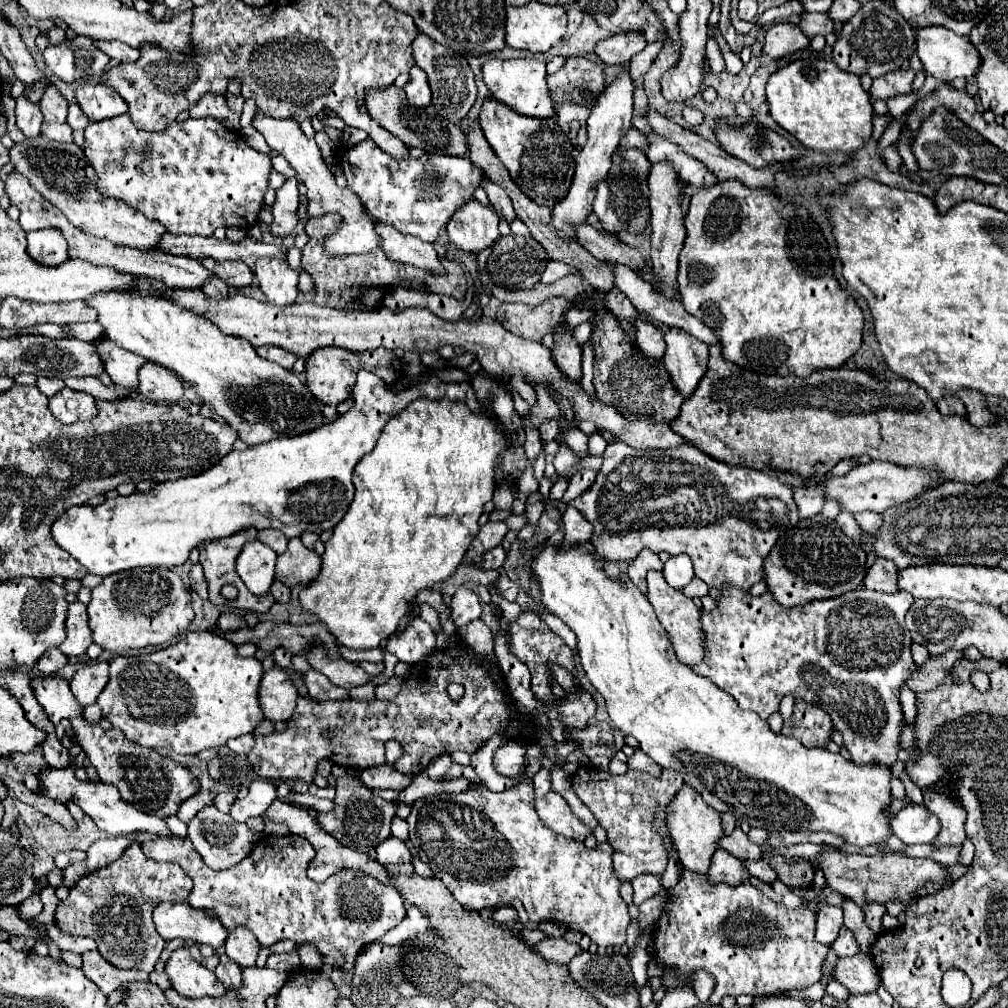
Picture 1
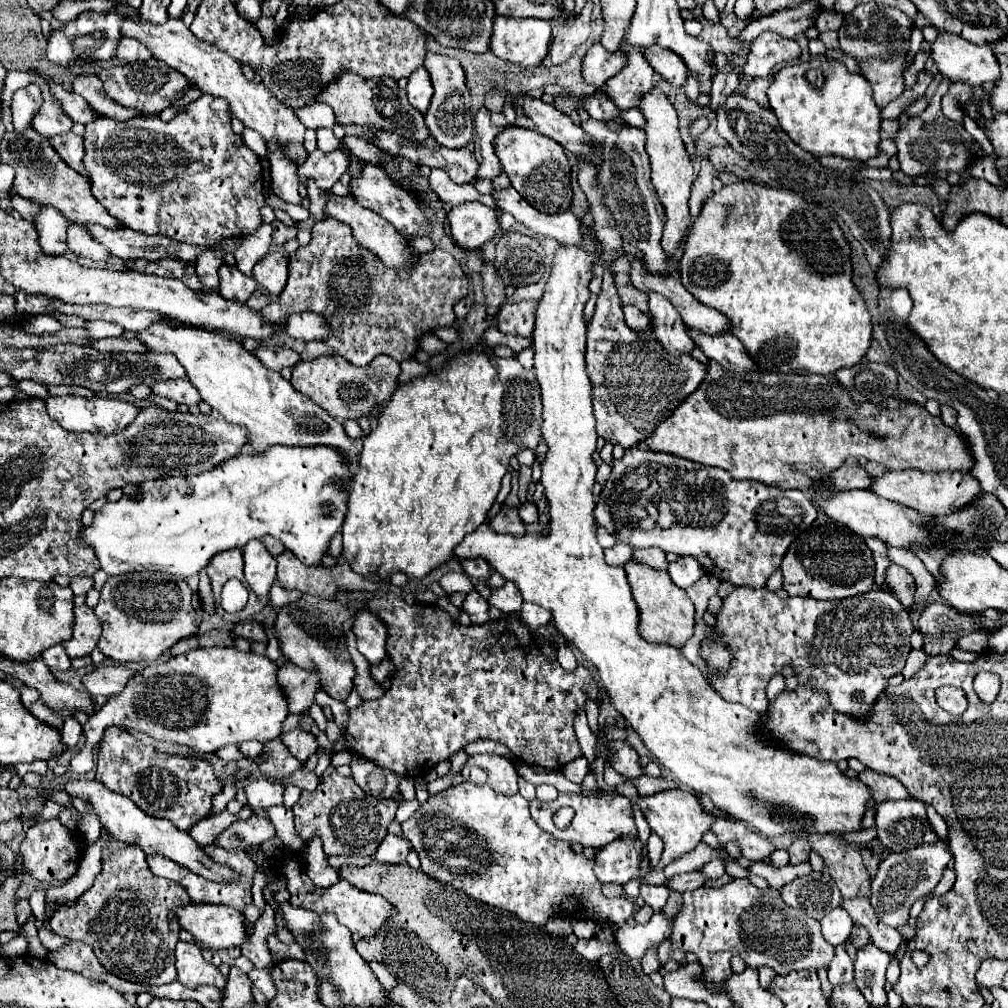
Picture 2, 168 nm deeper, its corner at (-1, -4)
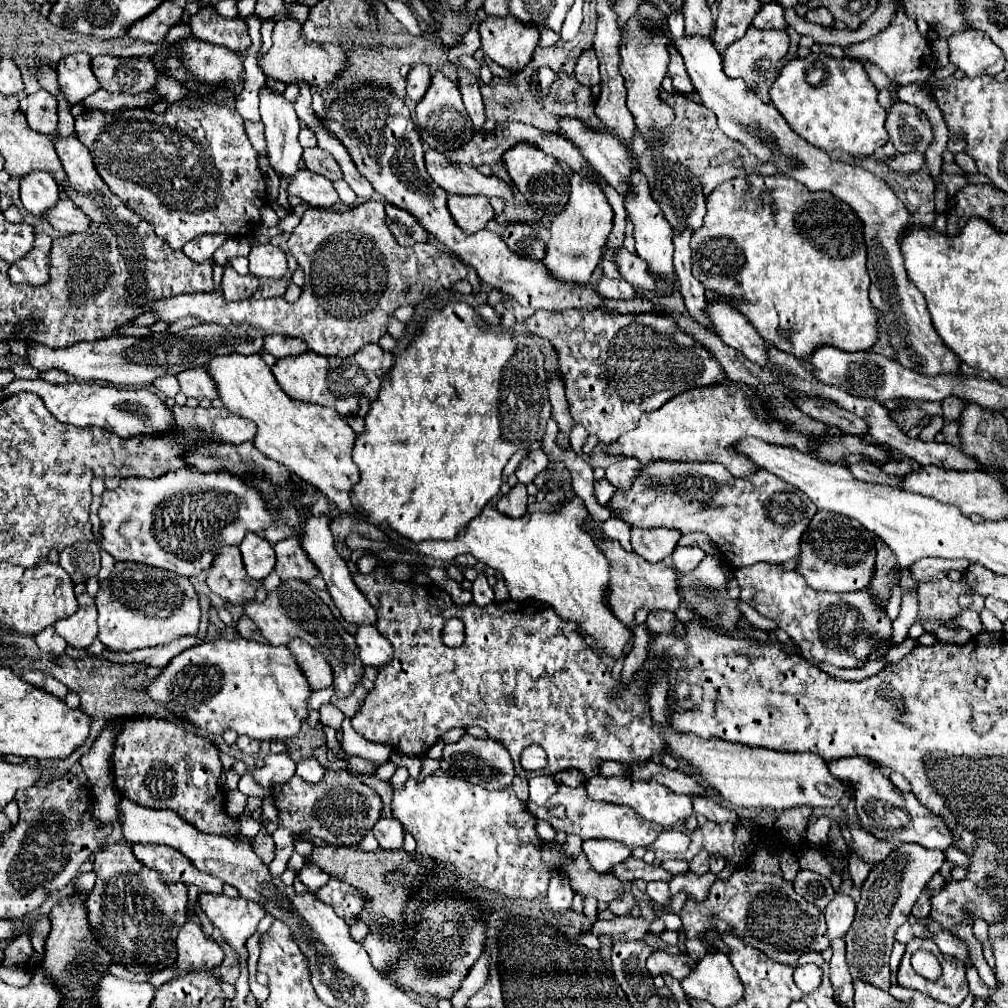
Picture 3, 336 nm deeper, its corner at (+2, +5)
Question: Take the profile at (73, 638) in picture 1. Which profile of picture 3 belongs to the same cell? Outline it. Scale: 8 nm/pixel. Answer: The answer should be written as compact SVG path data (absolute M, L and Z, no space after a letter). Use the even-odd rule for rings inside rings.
M87 593L79 595L77 601L77 613L67 617L67 621L57 621L53 627L67 641L67 645L75 649L87 649L97 637L97 609L93 597Z

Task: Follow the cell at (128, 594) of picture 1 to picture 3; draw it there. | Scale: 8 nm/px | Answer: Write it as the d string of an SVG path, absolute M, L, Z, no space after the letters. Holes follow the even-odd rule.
M117 563L111 577L103 579L95 595L99 611L97 639L109 651L135 651L169 643L183 635L197 635L199 601L187 577L143 563Z

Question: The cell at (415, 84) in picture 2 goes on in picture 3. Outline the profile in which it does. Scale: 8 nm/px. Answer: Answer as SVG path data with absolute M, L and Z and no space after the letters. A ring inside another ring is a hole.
M415 65L407 75L407 97L411 97L415 103L423 99L431 85L431 71L427 65Z

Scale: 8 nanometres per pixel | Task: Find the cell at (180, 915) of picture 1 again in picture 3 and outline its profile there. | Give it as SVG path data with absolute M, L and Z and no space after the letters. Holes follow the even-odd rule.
M199 893L199 907L201 911L207 915L207 919L213 923L213 927L217 927L221 931L221 935L225 937L225 943L237 951L239 955L240 967L240 977L235 985L236 994L235 995L248 995L250 994L249 982L248 982L248 969L247 969L247 959L249 953L245 949L245 941L257 931L257 923L265 917L265 909L251 901L251 899L245 899L245 897L237 897L237 899L231 899L227 895L211 895L211 893Z

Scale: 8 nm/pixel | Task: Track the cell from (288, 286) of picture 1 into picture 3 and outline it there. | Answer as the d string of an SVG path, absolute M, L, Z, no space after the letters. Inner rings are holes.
M273 243L253 247L249 253L249 273L255 277L281 279L287 273L285 251Z

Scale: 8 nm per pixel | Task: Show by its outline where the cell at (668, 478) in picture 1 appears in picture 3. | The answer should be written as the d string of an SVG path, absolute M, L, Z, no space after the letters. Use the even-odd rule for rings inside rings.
M653 461L641 467L635 473L633 485L629 489L615 491L607 509L615 517L629 523L631 527L641 527L641 529L667 527L681 533L701 531L711 537L711 541L723 555L735 555L735 567L745 567L759 561L779 565L787 559L797 557L801 535L807 529L811 517L817 513L817 507L813 505L811 499L803 495L803 491L779 481L779 477L767 473L765 469L749 477L737 479L731 473L727 473L727 469L719 463L687 463L687 461L685 463Z

